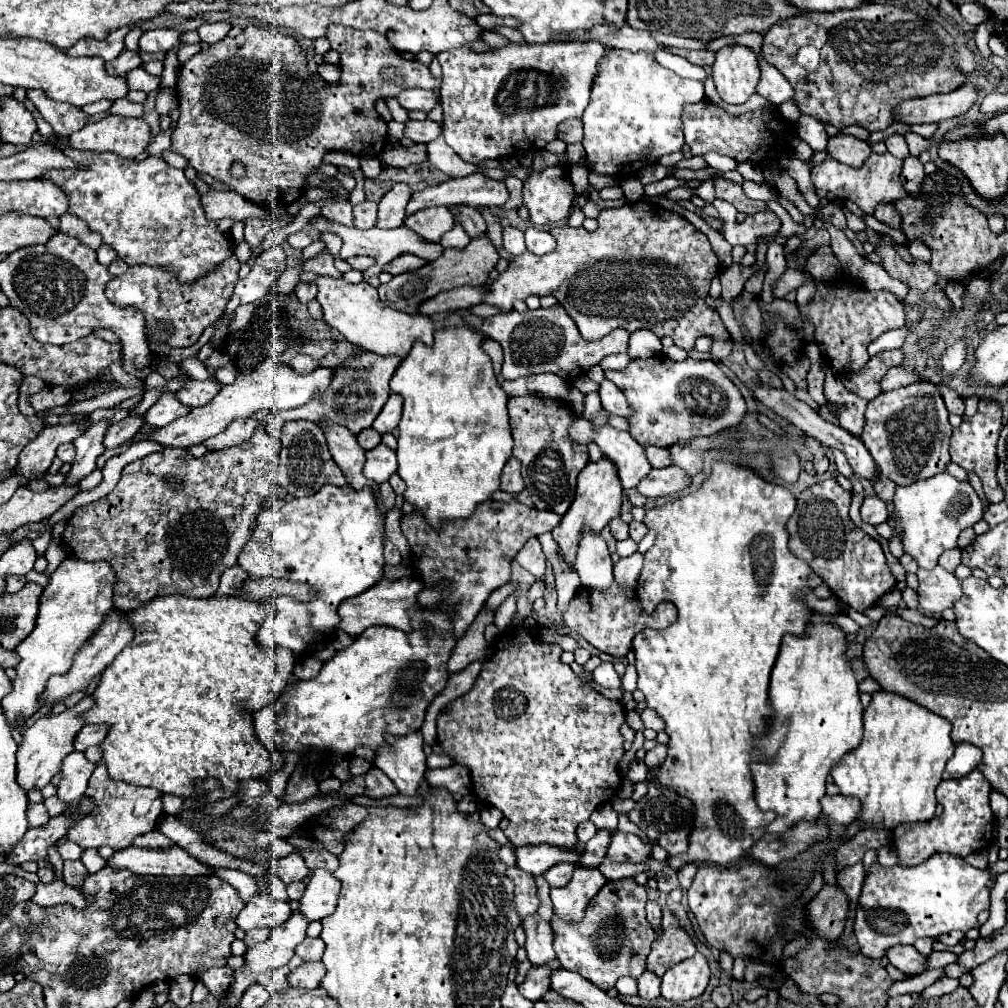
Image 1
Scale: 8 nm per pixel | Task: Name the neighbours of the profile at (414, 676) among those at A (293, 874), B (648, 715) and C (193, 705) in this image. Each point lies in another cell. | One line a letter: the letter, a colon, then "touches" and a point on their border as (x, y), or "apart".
A: apart
B: apart
C: touches (254, 725)

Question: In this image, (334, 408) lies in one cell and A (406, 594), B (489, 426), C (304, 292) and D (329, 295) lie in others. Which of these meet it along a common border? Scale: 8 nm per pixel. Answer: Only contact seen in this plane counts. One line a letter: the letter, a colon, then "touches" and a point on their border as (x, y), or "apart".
A: apart
B: touches (393, 374)
C: apart
D: touches (383, 354)

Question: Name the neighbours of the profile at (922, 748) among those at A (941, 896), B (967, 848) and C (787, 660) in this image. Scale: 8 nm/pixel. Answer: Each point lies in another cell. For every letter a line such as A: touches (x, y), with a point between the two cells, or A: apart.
A: apart
B: touches (912, 822)
C: touches (852, 749)

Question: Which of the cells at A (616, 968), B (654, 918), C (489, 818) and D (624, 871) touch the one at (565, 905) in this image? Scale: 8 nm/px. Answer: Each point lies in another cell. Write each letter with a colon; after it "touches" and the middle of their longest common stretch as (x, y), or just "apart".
A: touches (585, 910)
B: apart
C: apart
D: touches (602, 874)

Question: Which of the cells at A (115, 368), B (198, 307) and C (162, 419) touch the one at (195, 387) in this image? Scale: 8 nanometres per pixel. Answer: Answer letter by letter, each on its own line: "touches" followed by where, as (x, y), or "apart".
A: apart
B: apart
C: touches (182, 402)

